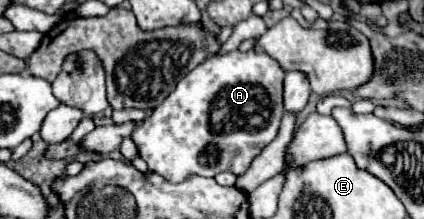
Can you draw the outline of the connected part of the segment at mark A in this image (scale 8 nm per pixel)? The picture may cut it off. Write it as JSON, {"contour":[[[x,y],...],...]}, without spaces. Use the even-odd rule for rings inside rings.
{"contour":[[[233,50],[227,54],[209,56],[201,66],[191,70],[177,88],[153,108],[153,112],[133,132],[133,140],[141,158],[151,172],[161,174],[169,182],[181,182],[189,174],[217,176],[219,172],[233,172],[241,176],[255,156],[277,136],[283,116],[283,78],[285,70],[269,54],[261,50]]]}

